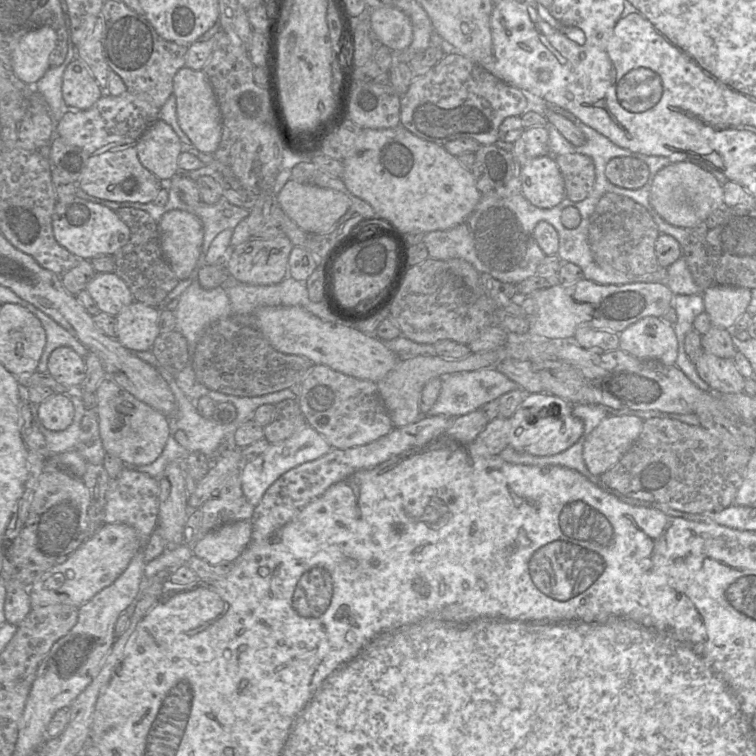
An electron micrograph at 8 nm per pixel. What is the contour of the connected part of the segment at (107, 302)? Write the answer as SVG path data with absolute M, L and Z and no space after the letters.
M114 272L96 273L85 290L100 311L113 316L135 301L126 283Z

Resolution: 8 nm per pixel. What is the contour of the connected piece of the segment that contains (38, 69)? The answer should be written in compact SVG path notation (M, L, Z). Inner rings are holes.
M49 26L29 31L9 55L14 75L29 86L38 82L50 69L49 59L56 41L57 35Z

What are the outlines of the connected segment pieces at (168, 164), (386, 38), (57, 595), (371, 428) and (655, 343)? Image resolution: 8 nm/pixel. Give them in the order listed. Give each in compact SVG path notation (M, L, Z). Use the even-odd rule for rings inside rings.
M161 119L152 123L135 143L140 163L167 183L179 172L181 141L172 127Z
M394 5L370 9L369 20L374 37L391 51L403 51L411 44L411 21Z
M123 523L103 524L64 562L54 565L28 587L31 608L54 604L83 606L125 571L140 547L140 539L131 526Z
M314 364L300 384L299 407L307 423L323 436L332 449L366 445L387 435L394 428L375 382Z
M648 316L619 333L619 349L642 360L675 365L678 342L673 324Z

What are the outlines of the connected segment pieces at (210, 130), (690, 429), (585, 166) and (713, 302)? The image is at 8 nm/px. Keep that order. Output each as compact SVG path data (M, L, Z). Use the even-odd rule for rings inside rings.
M187 67L179 69L173 78L173 95L176 98L177 120L192 146L203 153L214 153L220 143L221 114L213 88L202 70Z
M650 418L644 420L642 430L630 449L613 467L600 476L603 487L623 496L667 504L675 510L700 514L717 512L733 504L743 481L751 457L742 440L739 428L736 439L730 433L710 432L702 426L691 426L674 419Z
M580 153L553 157L564 179L566 198L573 202L584 200L595 182L595 166L592 159Z
M719 285L704 290L702 297L712 324L728 329L746 312L751 301L751 290Z

